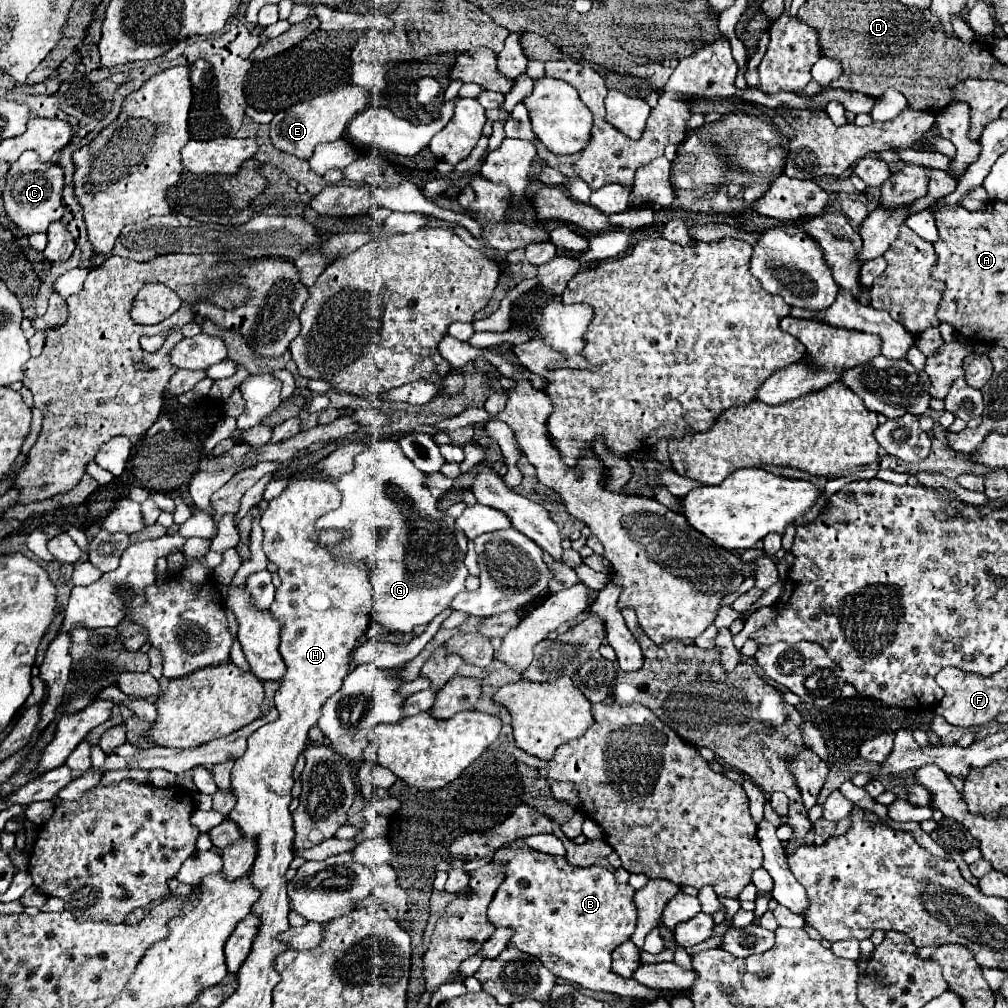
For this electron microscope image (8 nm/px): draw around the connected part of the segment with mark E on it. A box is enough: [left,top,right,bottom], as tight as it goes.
[270,85,370,161]

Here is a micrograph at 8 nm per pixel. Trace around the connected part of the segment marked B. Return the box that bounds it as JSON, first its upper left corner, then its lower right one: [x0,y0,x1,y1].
[486,841,660,1003]

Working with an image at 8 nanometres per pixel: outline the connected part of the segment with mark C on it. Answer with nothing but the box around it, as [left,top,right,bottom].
[4,151,64,235]

